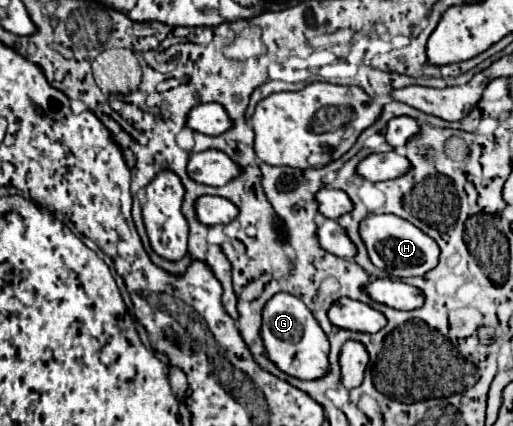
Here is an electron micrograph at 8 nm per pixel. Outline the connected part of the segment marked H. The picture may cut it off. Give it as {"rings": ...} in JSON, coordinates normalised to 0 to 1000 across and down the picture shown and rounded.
{"rings":[[[723,500],[715,514],[704,519],[700,547],[715,575],[719,603],[731,617],[731,627],[754,631],[770,650],[782,650],[782,655],[821,650],[821,646],[836,641],[844,627],[852,627],[860,585],[848,570],[848,561],[840,561],[817,533],[809,533],[805,523],[797,523],[774,505],[727,505]]]}

